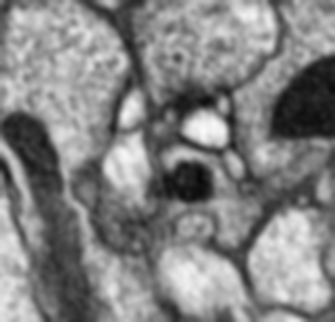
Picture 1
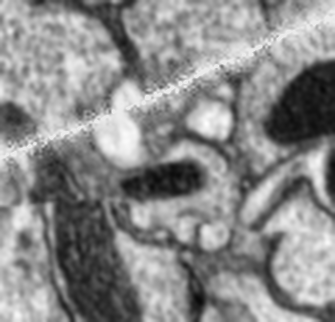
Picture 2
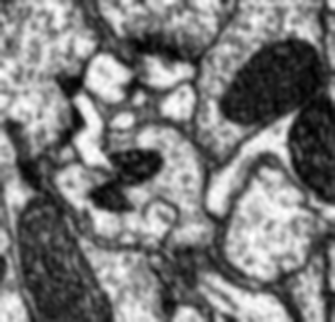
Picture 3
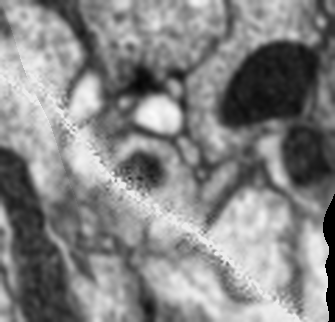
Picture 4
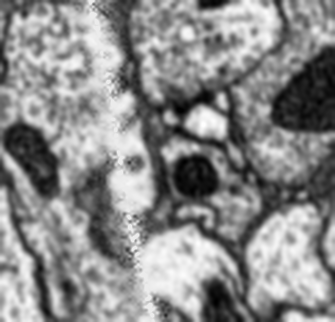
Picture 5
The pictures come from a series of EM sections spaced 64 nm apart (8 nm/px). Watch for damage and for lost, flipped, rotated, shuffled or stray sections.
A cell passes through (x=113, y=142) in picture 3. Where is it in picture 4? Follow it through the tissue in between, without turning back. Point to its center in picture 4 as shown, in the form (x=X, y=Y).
(x=144, y=169)

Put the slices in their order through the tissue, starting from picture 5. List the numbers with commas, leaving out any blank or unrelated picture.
5, 1, 4, 2, 3

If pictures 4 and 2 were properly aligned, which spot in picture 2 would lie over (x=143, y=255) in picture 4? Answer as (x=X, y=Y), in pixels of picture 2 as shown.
(x=193, y=252)

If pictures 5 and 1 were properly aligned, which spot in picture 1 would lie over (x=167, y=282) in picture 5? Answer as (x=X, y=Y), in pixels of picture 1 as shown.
(x=170, y=289)

